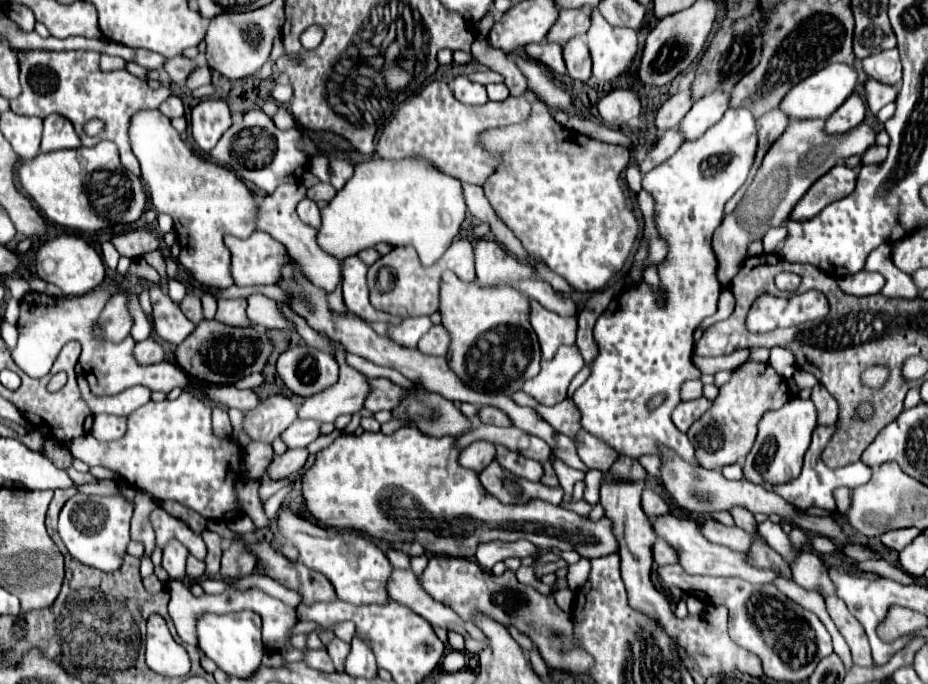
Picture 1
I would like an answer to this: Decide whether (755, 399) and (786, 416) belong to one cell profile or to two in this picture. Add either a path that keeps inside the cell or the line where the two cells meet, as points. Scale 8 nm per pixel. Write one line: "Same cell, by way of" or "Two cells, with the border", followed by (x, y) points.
Two cells, with the border (742, 465), (755, 444), (758, 435), (758, 424), (761, 422), (763, 415), (766, 412), (780, 409), (787, 401), (792, 399), (792, 396)

